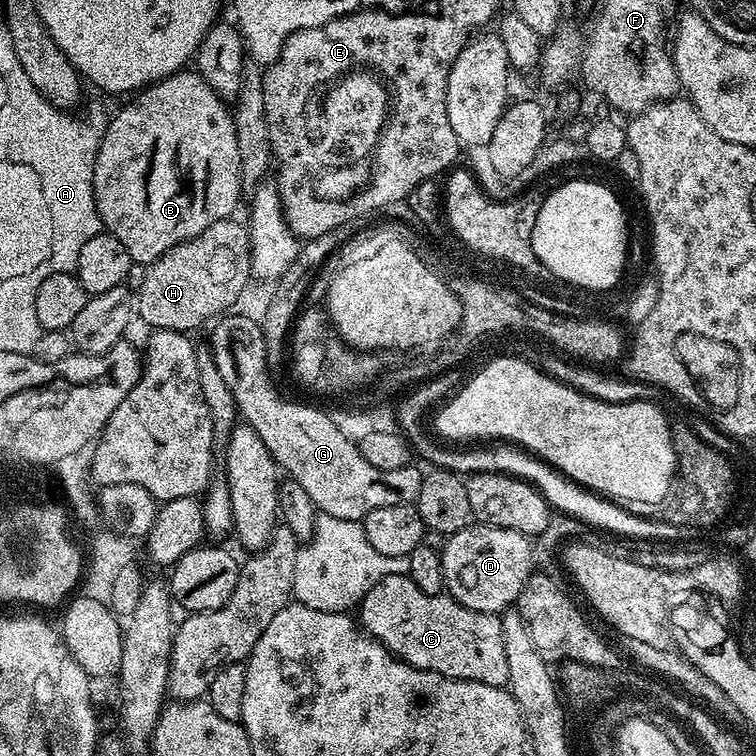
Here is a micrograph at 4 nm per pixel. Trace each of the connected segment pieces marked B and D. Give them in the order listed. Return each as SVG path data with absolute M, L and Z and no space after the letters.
M181 70L168 76L156 84L149 84L135 97L133 104L128 104L116 117L107 121L104 137L100 140L100 149L94 162L94 202L100 215L103 231L109 232L130 254L133 265L147 266L162 258L166 250L178 246L184 240L194 238L206 230L206 226L214 226L214 222L227 220L242 201L242 162L238 156L238 134L234 130L234 122L229 105L200 77L195 70Z
M473 522L443 543L444 548L441 547L439 553L444 571L444 592L475 612L500 614L511 609L534 572L533 541L509 528Z

